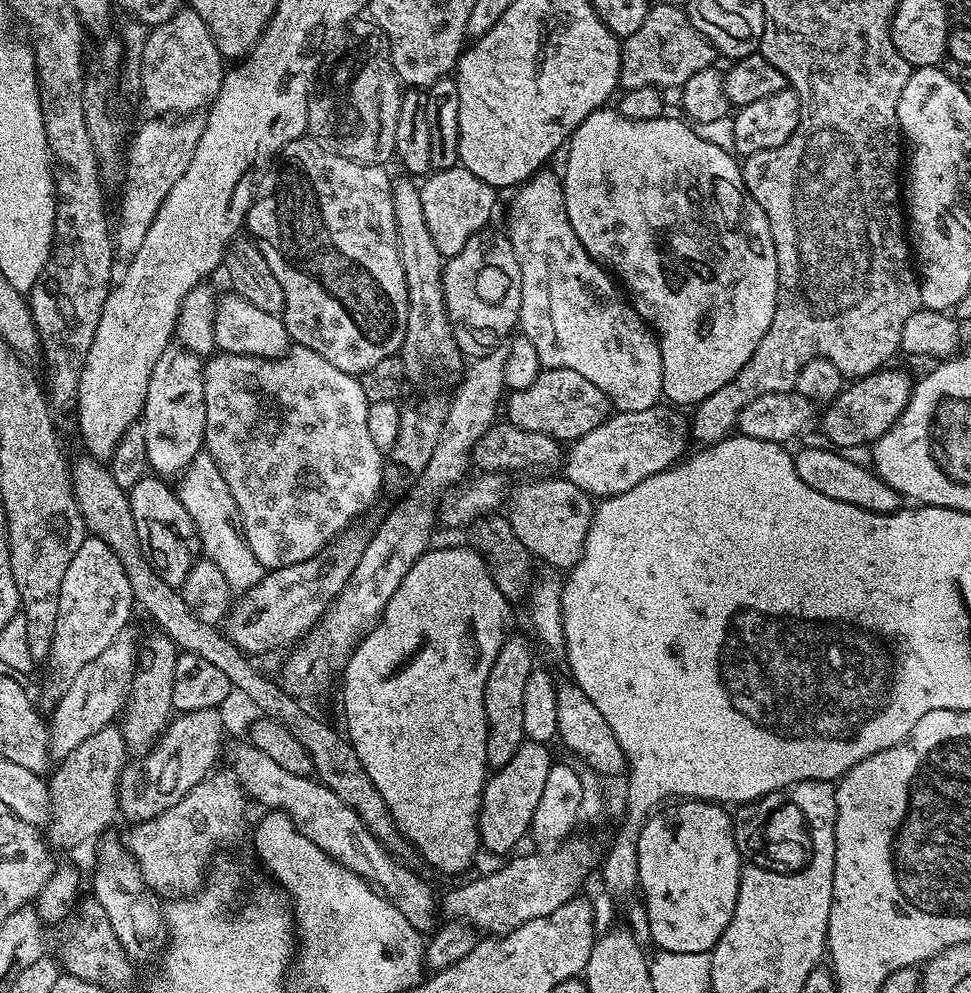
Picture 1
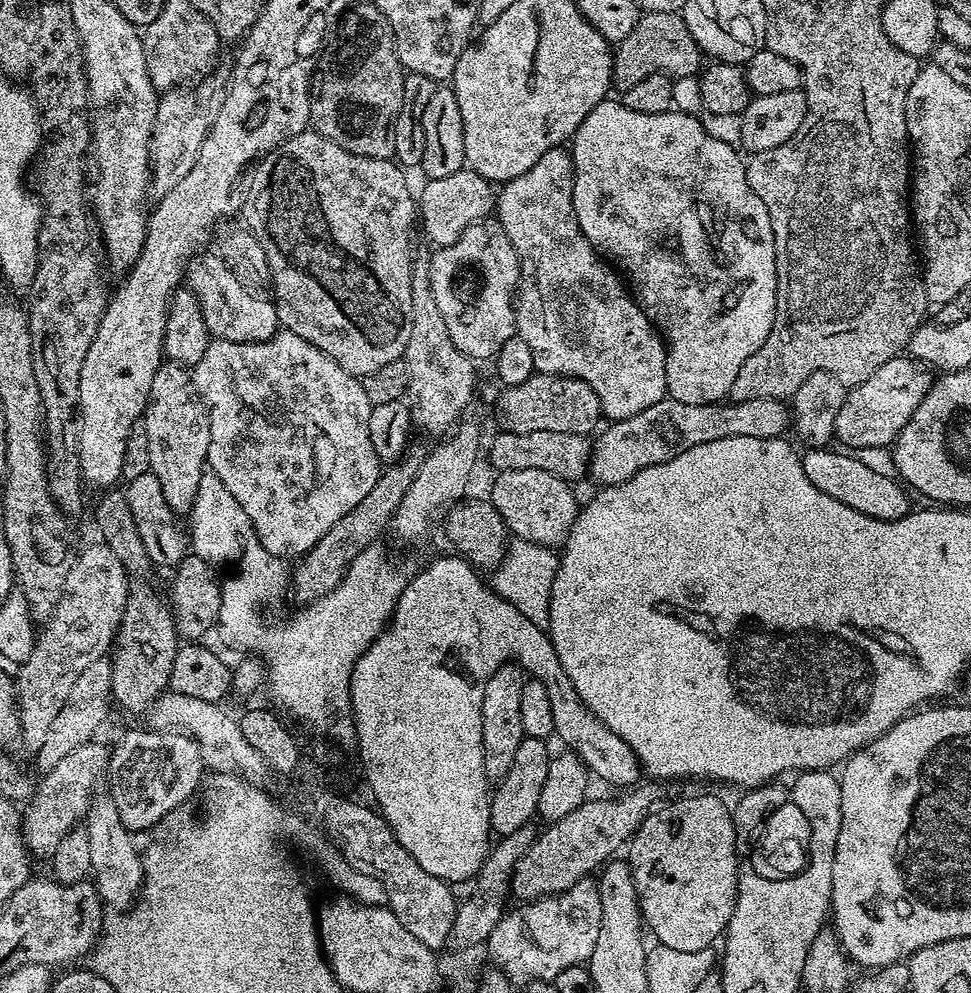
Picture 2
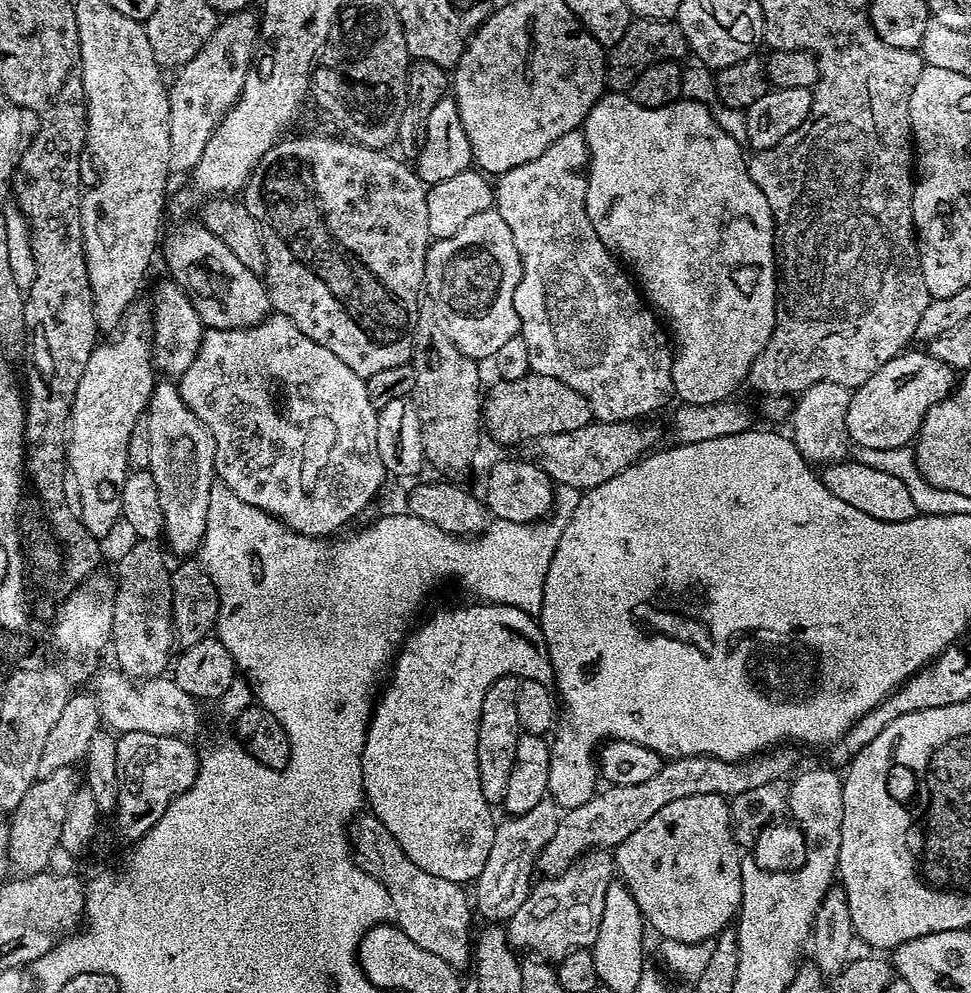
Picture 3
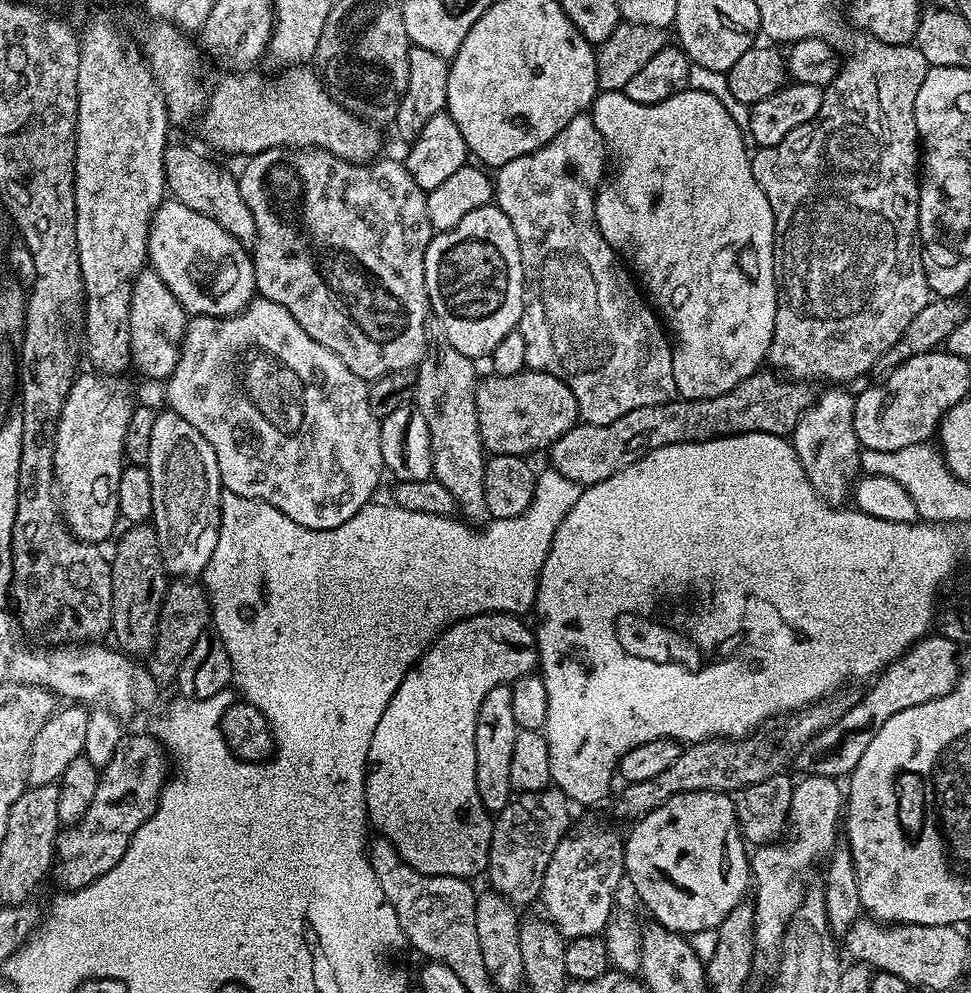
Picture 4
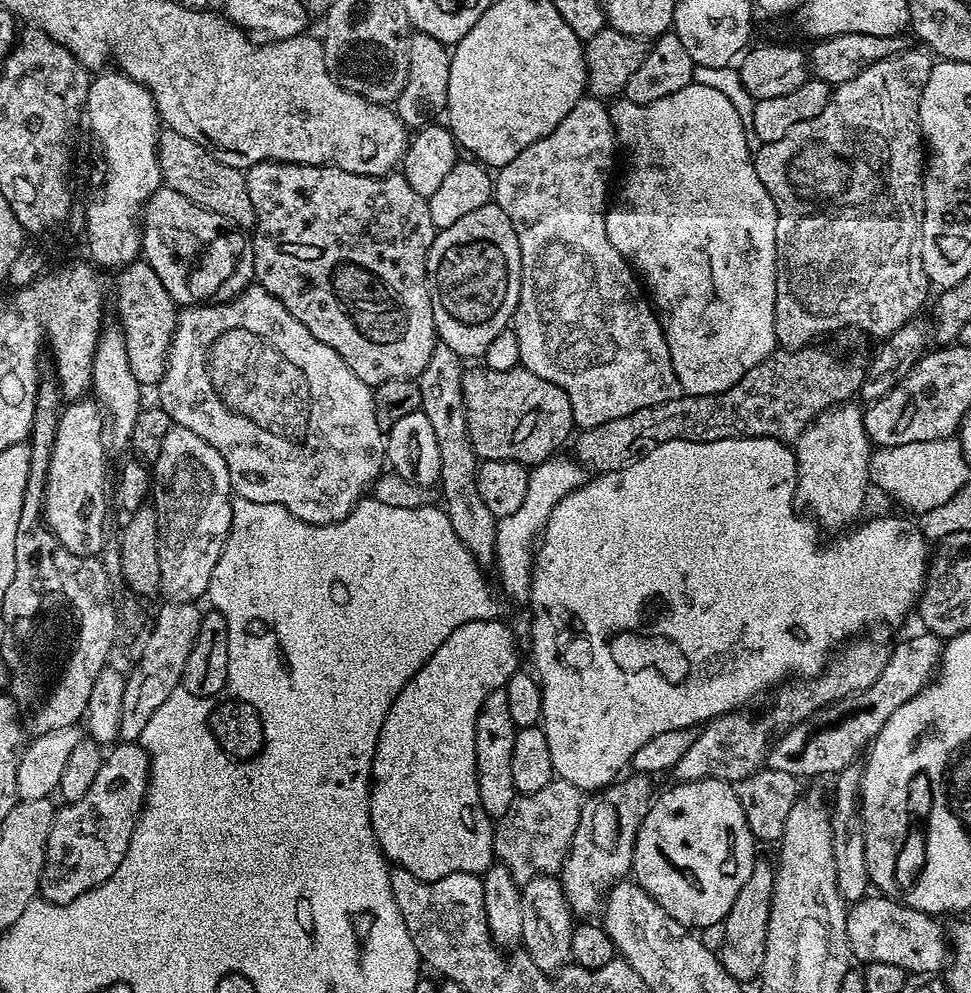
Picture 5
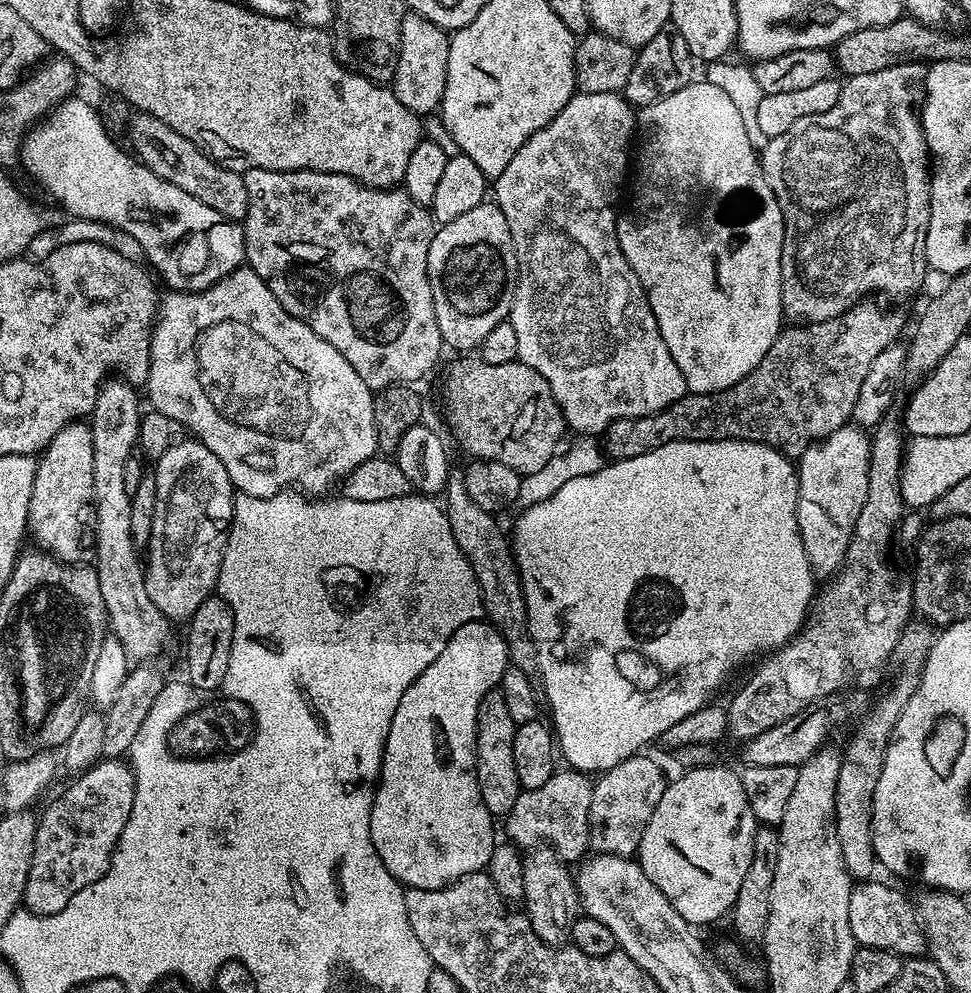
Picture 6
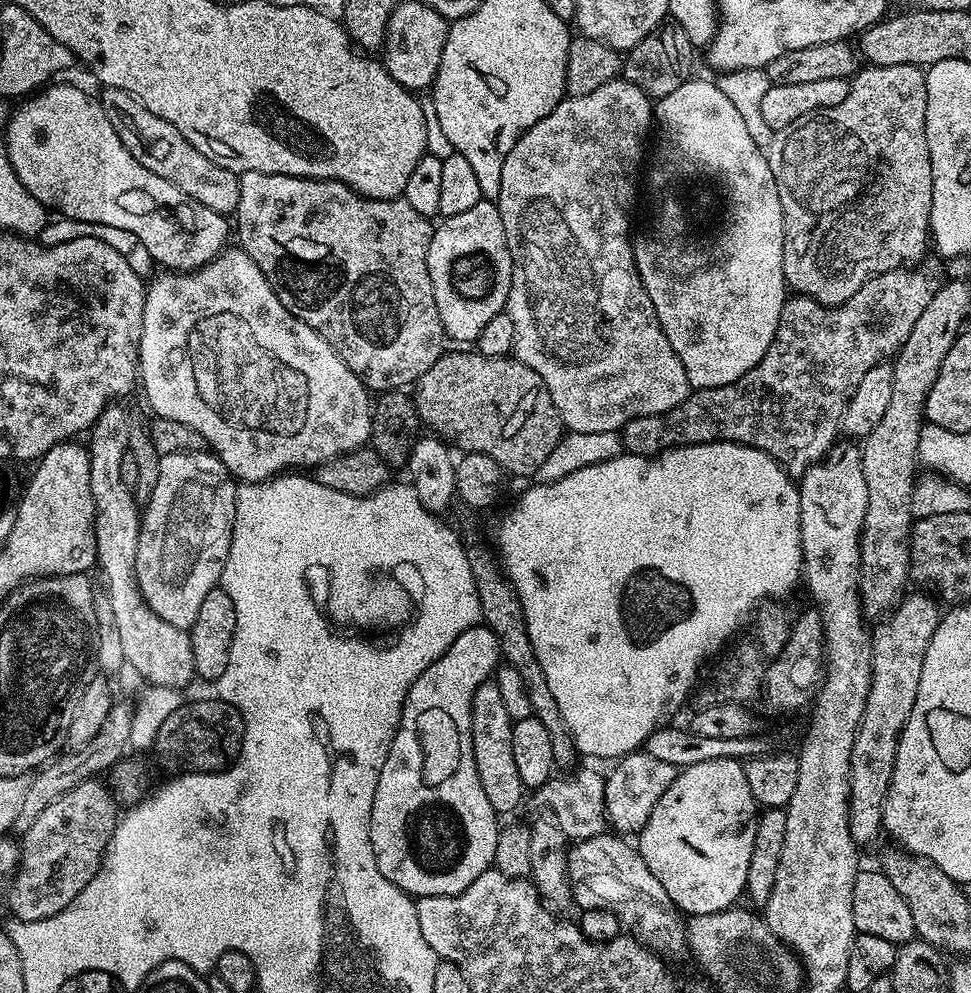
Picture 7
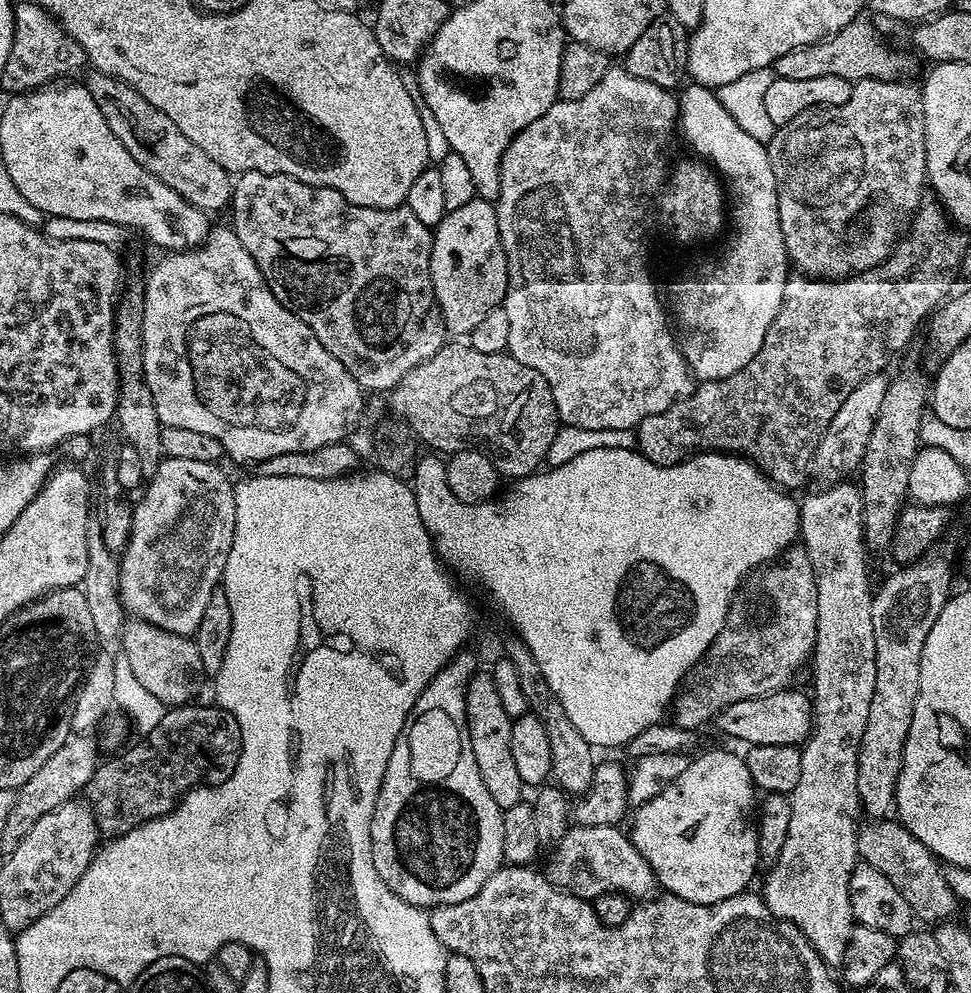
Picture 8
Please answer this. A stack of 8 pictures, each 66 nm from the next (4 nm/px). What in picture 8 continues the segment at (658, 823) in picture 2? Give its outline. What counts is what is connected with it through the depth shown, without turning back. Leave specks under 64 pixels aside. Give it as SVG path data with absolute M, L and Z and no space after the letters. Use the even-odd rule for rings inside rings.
M704 752L700 757L689 759L686 770L682 770L682 774L678 774L678 778L674 778L674 782L670 782L659 792L654 798L650 798L650 802L639 805L635 809L636 817L632 820L632 828L630 827L630 835L632 844L642 854L642 858L651 866L652 873L656 875L656 883L667 895L677 896L686 902L694 902L695 904L717 904L731 896L737 896L740 892L745 891L749 887L748 884L755 874L756 868L760 864L760 851L758 850L758 834L756 833L756 818L758 815L758 789L752 783L750 778L750 770L746 766L743 755L735 756L732 752Z

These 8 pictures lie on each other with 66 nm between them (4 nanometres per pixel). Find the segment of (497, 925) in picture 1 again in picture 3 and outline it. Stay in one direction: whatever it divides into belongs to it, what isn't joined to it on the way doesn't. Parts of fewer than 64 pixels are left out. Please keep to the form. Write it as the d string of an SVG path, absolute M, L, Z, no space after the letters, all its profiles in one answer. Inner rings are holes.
M773 751L763 759L751 760L718 760L714 756L682 756L669 759L647 782L637 782L634 786L618 786L617 784L597 791L582 806L567 809L561 815L560 824L554 830L554 838L546 842L538 857L538 868L545 877L562 874L575 864L585 852L596 850L612 850L622 843L642 822L647 822L667 806L669 802L678 802L678 798L690 798L694 794L718 794L731 798L738 794L746 794L746 790L755 790L758 786L766 786L766 782L785 779L792 768L792 760Z

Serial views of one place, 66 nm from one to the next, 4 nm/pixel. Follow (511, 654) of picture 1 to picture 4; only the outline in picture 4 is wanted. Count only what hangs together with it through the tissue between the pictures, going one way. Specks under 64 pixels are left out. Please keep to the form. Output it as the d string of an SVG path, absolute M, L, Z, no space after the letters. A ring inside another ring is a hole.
M511 684L494 686L494 690L490 690L486 698L482 698L482 706L478 706L478 722L474 730L476 781L482 806L490 814L501 812L514 792L510 782L510 758L514 758L514 738L518 729L510 703L511 689Z

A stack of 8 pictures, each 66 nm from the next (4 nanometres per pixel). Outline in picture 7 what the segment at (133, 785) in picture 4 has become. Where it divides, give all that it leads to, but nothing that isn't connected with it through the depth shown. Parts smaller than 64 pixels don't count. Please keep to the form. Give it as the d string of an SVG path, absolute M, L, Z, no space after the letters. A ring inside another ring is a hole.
M93 778L83 780L74 790L62 794L22 834L20 844L20 864L16 867L16 875L11 877L8 892L8 908L17 917L17 921L41 920L58 914L63 908L68 908L84 887L91 882L94 874L100 869L100 861L106 846L116 828L118 819L118 801L112 794L112 789L103 779Z

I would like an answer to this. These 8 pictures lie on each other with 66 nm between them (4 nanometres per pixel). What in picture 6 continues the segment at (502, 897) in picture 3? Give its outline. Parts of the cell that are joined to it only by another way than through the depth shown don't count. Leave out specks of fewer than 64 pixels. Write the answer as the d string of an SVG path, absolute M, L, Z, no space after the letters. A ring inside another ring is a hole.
M554 774L546 786L521 791L518 802L514 802L514 810L506 817L507 839L516 848L531 850L547 842L561 857L569 858L568 856L578 855L580 848L587 846L588 840L590 841L588 811L593 781L584 774L573 777L572 785L568 784L566 777ZM556 816L560 816L560 820Z

